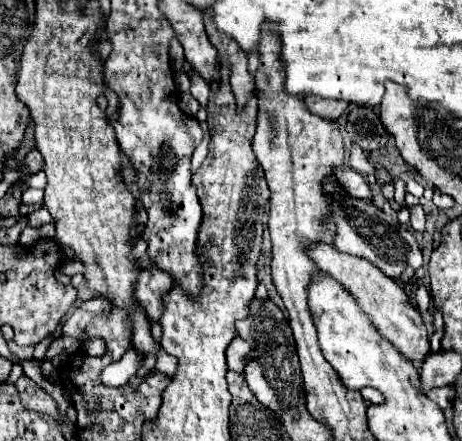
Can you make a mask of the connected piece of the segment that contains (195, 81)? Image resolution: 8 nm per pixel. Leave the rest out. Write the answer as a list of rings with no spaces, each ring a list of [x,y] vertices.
[[[194,74],[192,76],[192,86],[190,86],[190,94],[200,102],[202,108],[208,106],[208,96],[210,96],[210,86],[204,82],[202,76]]]

